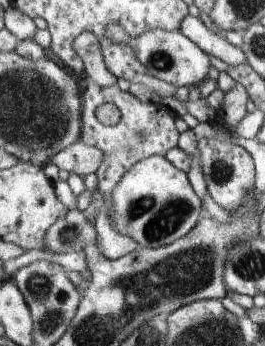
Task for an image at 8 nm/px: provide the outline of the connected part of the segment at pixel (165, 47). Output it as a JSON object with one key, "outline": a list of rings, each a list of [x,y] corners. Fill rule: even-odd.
{"outline":[[[153,29],[143,33],[141,37],[132,39],[131,46],[138,54],[140,61],[147,67],[153,77],[177,88],[199,87],[208,80],[207,73],[211,67],[209,54],[199,48],[189,37],[185,37],[180,30],[167,31]]]}

